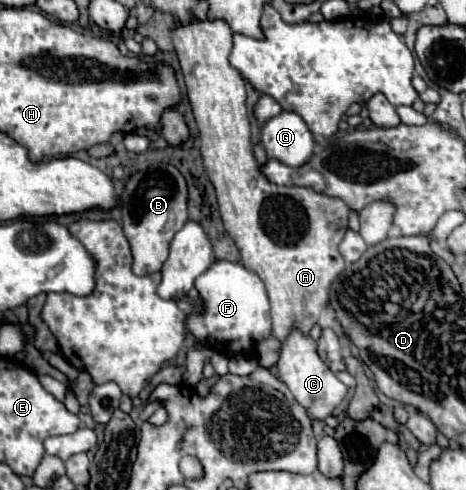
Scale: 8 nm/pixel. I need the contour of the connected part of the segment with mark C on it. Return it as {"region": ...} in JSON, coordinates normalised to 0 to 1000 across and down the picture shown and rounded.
{"region":[[[629,665],[616,682],[616,690],[599,706],[599,735],[594,735],[599,771],[616,784],[624,804],[637,812],[642,824],[650,824],[667,853],[702,853],[727,820],[745,804],[745,788],[723,776],[723,767],[706,755],[706,747],[685,731],[680,722],[680,694],[672,694],[663,682],[650,682],[637,665]]]}

